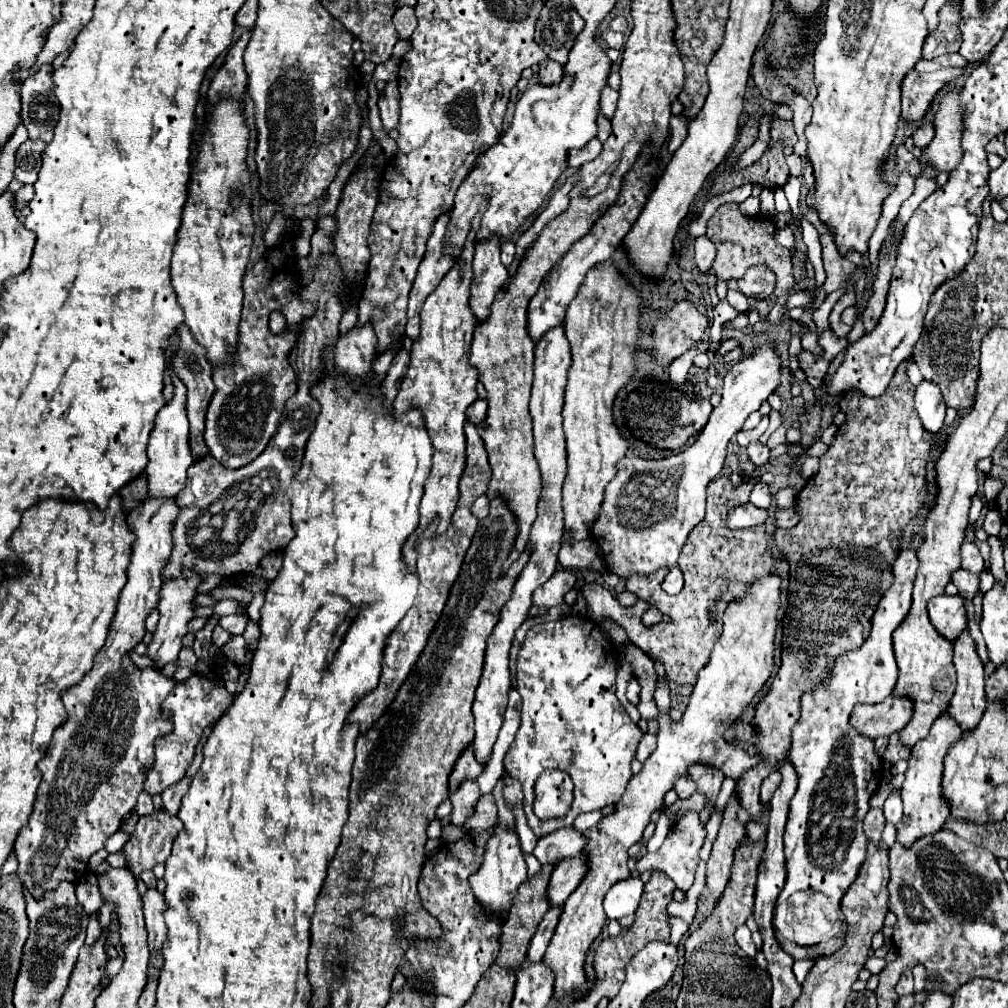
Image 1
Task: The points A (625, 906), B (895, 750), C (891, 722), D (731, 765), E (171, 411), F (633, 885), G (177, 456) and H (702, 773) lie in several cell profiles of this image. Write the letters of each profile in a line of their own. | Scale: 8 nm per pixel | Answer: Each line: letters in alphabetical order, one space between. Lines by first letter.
A F
B
C
D
E G
H

